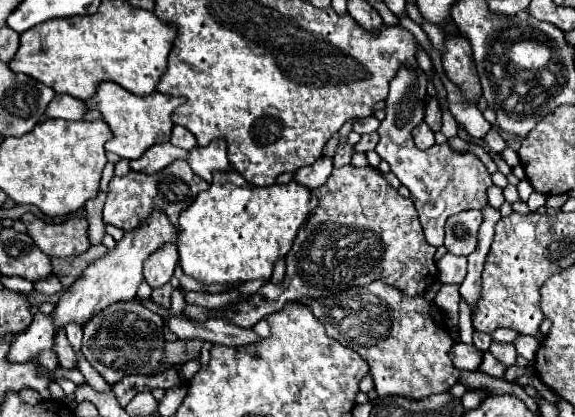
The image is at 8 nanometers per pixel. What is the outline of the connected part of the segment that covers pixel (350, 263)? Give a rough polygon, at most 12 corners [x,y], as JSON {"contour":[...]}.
{"contour":[[333,169],[285,257],[285,291],[223,315],[253,327],[299,297],[437,281],[413,201]]}

